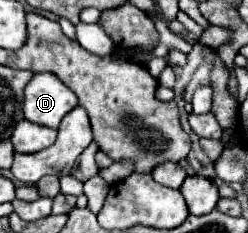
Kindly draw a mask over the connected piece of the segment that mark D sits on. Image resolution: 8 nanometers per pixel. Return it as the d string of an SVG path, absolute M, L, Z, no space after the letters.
M34 74L24 92L24 118L48 128L58 128L60 120L78 106L78 98L56 74Z

